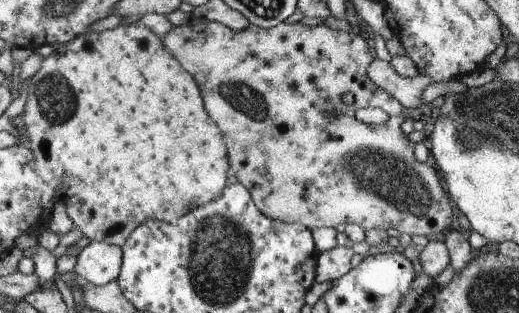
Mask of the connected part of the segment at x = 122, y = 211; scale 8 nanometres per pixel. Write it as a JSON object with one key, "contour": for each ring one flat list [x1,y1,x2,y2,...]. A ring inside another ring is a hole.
{"contour":[[138,21,129,25,119,25,101,33,91,31,79,34,64,44,51,44,52,52,47,57,41,57,40,67,27,82,27,99,21,120,28,137,27,147,33,156,33,167,38,177,49,183,55,191,56,200,65,207,66,215,73,226,89,240,121,246,131,231,140,224,148,220,175,224,189,211,219,199,225,188,229,165,224,142,217,127,209,121,207,113,203,111,201,95,195,81,164,51,161,38,161,35,153,34]]}

